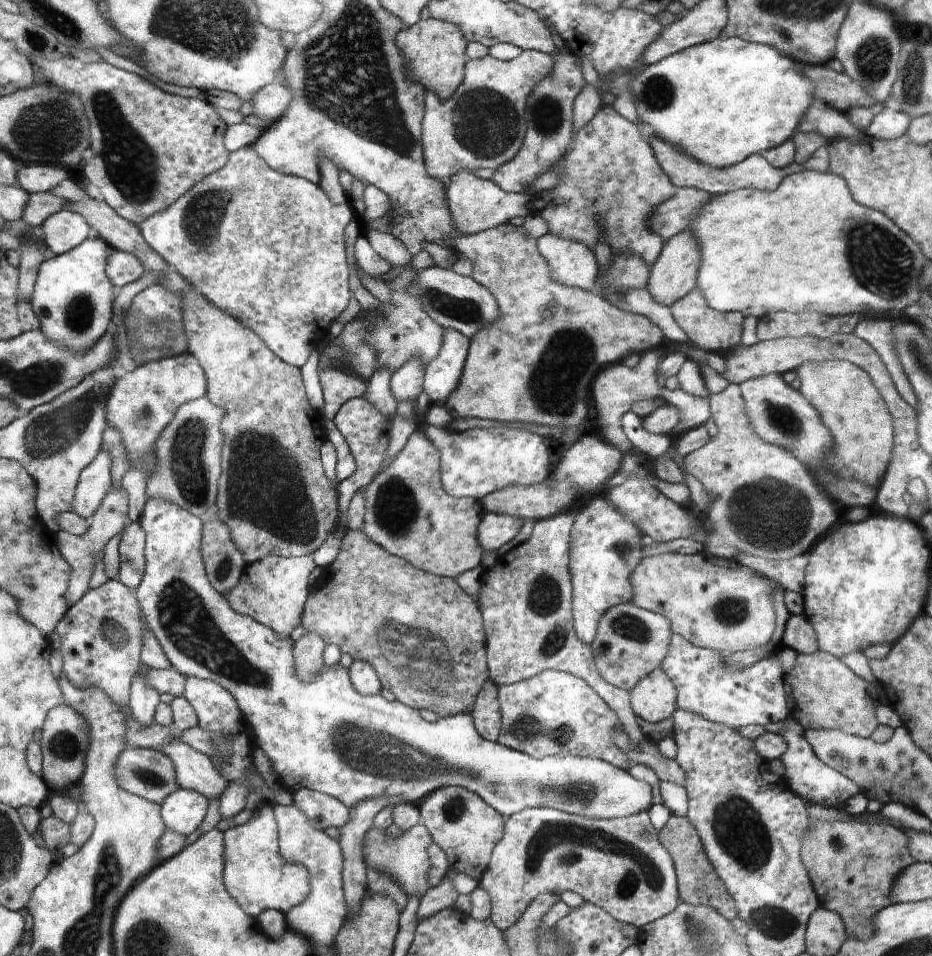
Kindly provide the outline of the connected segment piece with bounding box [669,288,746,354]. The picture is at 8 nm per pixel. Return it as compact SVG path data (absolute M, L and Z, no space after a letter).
M692 289L685 297L669 306L676 324L686 333L690 344L709 353L724 354L742 345L743 324L746 317L738 311L720 312L713 309L700 289Z

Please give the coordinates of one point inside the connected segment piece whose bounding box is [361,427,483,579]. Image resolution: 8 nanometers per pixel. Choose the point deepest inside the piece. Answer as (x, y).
(409, 514)

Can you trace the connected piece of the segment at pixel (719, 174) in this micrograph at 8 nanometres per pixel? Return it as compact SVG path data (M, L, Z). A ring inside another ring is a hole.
M653 134L648 140L655 151L655 156L659 164L663 167L663 171L667 173L673 184L678 188L692 187L695 189L702 189L711 195L721 195L743 188L773 191L780 186L780 183L782 183L784 178L788 175L804 171L826 172L830 167L830 147L828 145L821 146L816 157L810 158L810 160L806 161L804 164L792 162L787 167L776 168L760 154L747 156L746 159L730 165L729 167L716 168L696 160L682 147L671 143L669 140L661 139L658 135Z

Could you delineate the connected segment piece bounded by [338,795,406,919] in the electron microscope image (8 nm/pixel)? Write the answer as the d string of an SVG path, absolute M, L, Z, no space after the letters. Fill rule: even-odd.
M391 797L390 799L376 799L363 801L353 809L350 809L351 820L344 827L339 828L340 838L338 839L341 844L342 851L344 852L344 868L343 868L343 888L346 896L346 907L348 908L348 918L355 915L360 901L365 897L365 888L367 882L366 869L367 866L363 861L363 841L365 834L373 826L373 819L389 804L396 804L398 802L406 802L405 797Z

